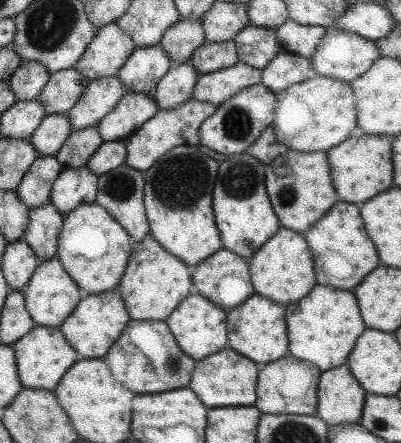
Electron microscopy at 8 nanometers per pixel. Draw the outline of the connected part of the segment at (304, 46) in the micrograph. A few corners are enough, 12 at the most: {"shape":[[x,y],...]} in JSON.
{"shape":[[287,19],[273,30],[284,53],[307,59],[325,32]]}

